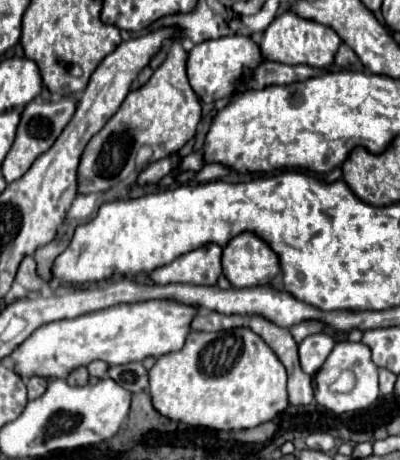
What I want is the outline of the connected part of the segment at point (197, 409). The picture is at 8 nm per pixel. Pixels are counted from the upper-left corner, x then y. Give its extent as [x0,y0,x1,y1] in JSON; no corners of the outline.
[149,327,287,431]

